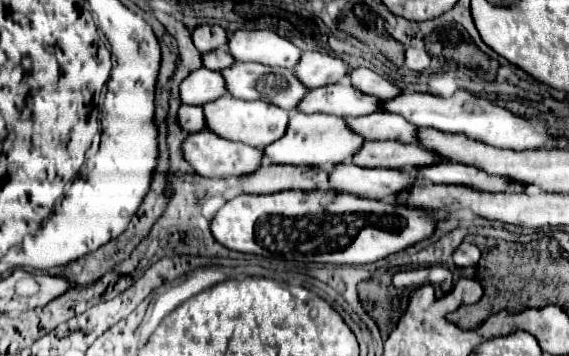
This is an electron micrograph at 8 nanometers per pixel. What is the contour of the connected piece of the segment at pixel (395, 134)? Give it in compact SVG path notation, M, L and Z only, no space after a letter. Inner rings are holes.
M379 112L367 118L347 118L347 126L365 140L397 140L415 144L415 126L399 114Z

